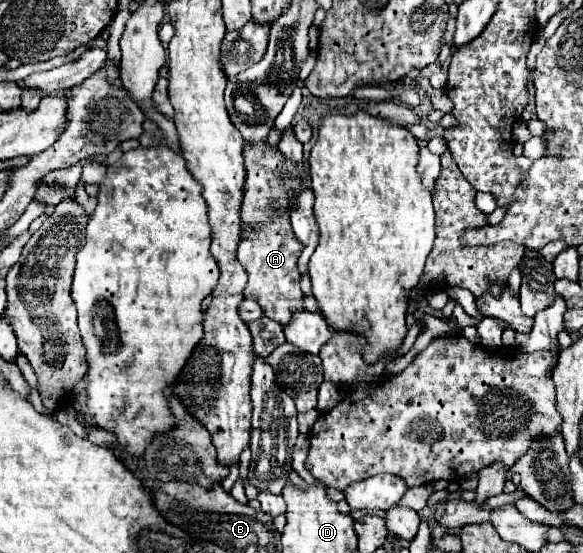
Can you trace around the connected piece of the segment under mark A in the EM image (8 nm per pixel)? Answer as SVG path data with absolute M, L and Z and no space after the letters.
M265 143L245 145L243 151L247 181L245 195L241 205L241 221L245 239L239 243L237 261L249 275L245 297L253 299L261 305L263 315L287 325L295 311L305 311L303 291L299 287L299 271L297 257L303 245L295 239L291 229L289 207L295 189L301 185L297 167L287 161L277 147L267 147Z

